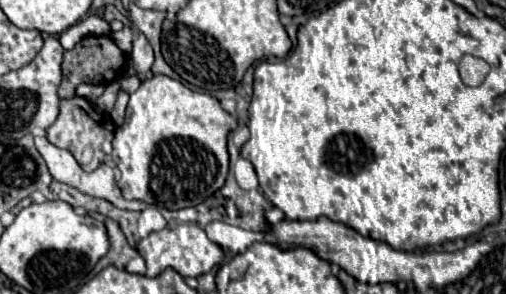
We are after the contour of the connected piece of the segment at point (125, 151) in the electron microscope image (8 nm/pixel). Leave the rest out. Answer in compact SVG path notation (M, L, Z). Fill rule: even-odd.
M155 75L141 83L141 87L131 93L127 115L121 127L117 127L113 137L111 157L119 169L119 189L125 199L139 199L149 205L159 205L165 209L185 209L203 203L209 195L217 193L229 173L229 153L227 137L237 129L237 119L229 115L221 103L207 95L185 87L165 75Z

